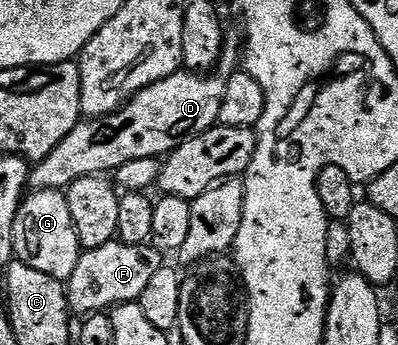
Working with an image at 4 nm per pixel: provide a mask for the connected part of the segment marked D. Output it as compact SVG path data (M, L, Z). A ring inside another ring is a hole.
M173 72L168 78L137 92L110 116L83 119L48 158L31 167L29 187L35 192L56 192L85 176L113 173L124 166L124 162L136 162L136 158L165 157L188 142L188 138L196 138L196 134L204 134L218 124L225 85L225 79L218 74Z

